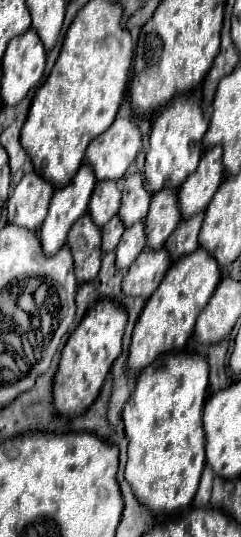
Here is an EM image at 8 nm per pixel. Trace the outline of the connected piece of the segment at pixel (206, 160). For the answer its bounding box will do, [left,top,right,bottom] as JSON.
[179,145,223,219]

